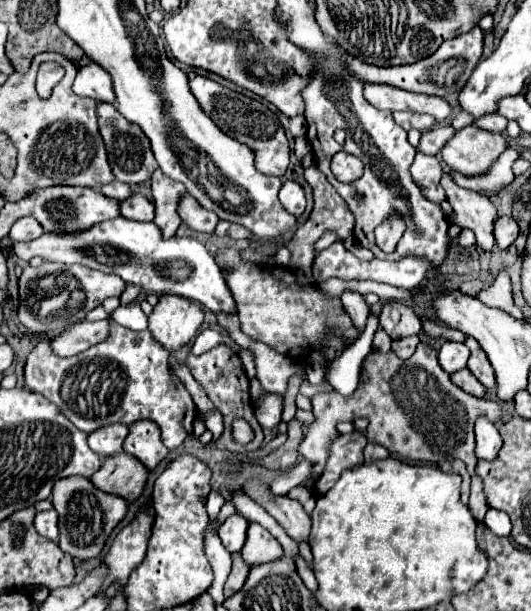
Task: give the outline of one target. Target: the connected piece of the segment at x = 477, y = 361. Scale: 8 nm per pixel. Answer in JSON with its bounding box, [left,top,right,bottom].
[464,338,496,388]

